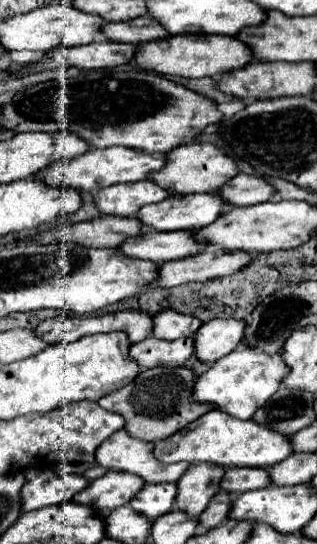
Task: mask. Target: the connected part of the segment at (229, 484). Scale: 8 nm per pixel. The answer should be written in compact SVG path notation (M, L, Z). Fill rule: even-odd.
M231 468L231 472L225 472L219 488L231 494L243 494L247 490L259 490L269 486L267 472L263 468Z

